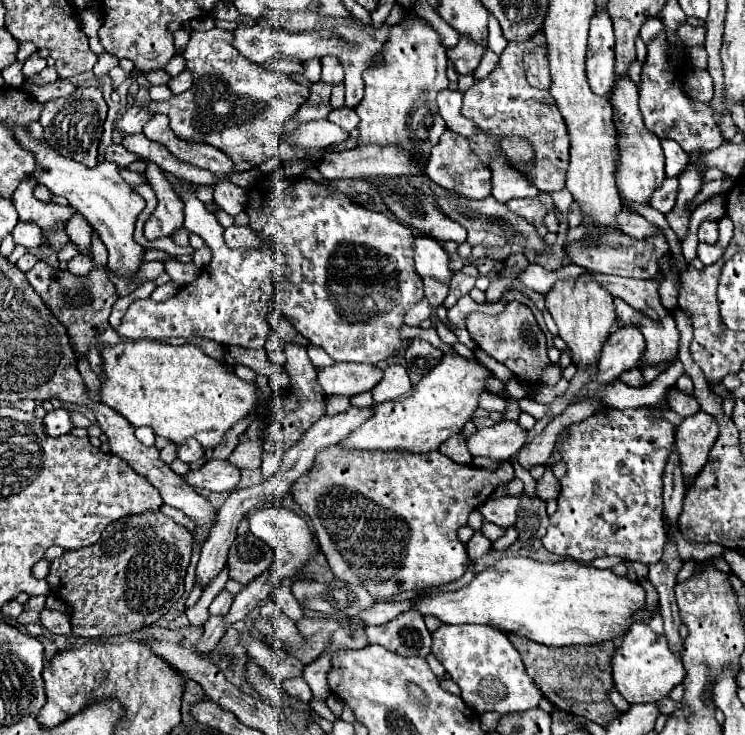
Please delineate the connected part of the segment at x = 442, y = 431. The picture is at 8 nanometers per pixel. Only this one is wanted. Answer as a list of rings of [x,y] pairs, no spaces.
[[[449,351],[443,355],[443,361],[431,371],[427,373],[413,389],[411,393],[407,393],[407,397],[399,397],[395,401],[387,401],[383,405],[375,405],[373,407],[373,417],[361,425],[359,429],[355,429],[341,445],[345,449],[407,449],[409,453],[431,453],[437,451],[441,443],[445,443],[451,435],[459,433],[463,429],[463,425],[473,417],[475,409],[479,407],[479,395],[485,391],[487,379],[493,377],[493,373],[481,365],[479,361],[469,361],[461,355],[457,355],[455,351]]]

